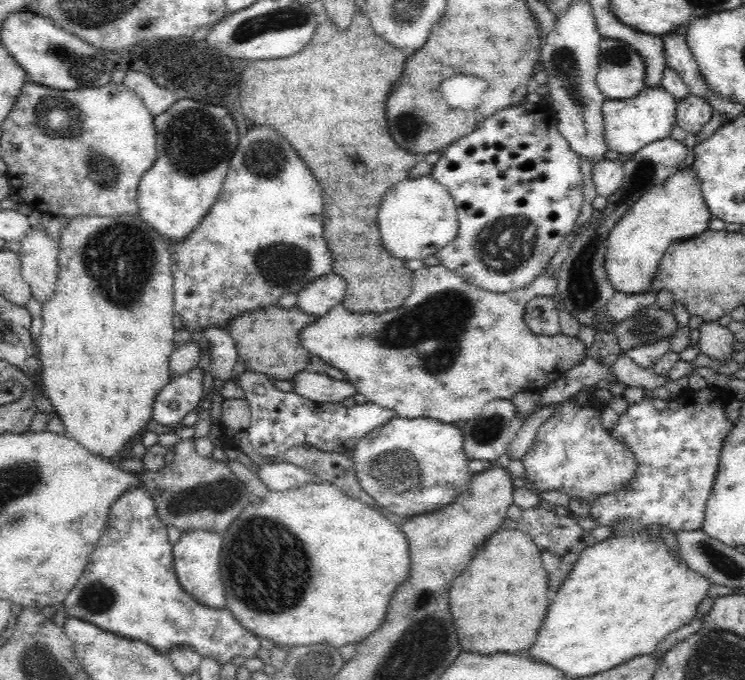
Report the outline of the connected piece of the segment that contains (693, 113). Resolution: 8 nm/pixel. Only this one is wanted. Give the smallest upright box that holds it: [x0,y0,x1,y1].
[676,95,712,134]

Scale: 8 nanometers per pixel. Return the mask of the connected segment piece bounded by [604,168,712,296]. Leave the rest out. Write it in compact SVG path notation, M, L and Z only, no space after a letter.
M692 168L680 170L654 185L621 216L607 236L604 271L610 285L624 295L649 292L667 248L701 235L712 219Z

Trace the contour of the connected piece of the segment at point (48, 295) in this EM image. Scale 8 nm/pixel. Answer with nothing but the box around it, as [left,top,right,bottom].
[20,226,59,305]

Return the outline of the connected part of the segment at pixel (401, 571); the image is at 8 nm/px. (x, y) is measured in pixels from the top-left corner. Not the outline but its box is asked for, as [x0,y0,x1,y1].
[219,482,410,648]

